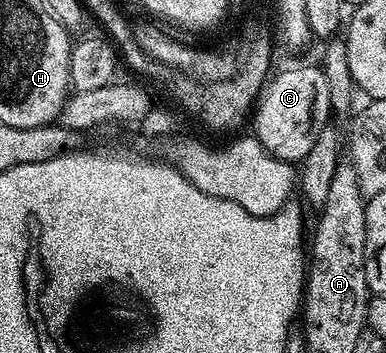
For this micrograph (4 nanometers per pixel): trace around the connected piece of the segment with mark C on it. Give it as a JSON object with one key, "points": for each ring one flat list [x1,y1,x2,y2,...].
{"points":[[297,65,282,73,274,72,265,82,251,114,251,133,275,159,299,163,311,151,319,131,330,124,331,114,331,90,322,66]]}

